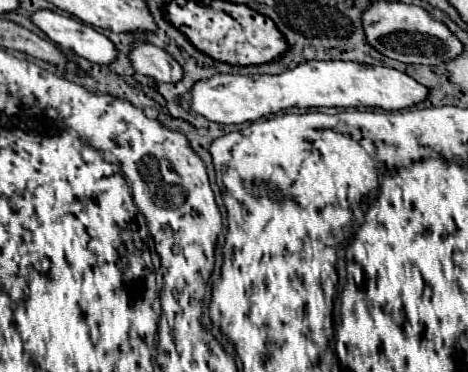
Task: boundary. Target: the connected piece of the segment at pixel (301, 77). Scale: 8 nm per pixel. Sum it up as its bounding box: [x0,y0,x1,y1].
[192,62,428,124]

